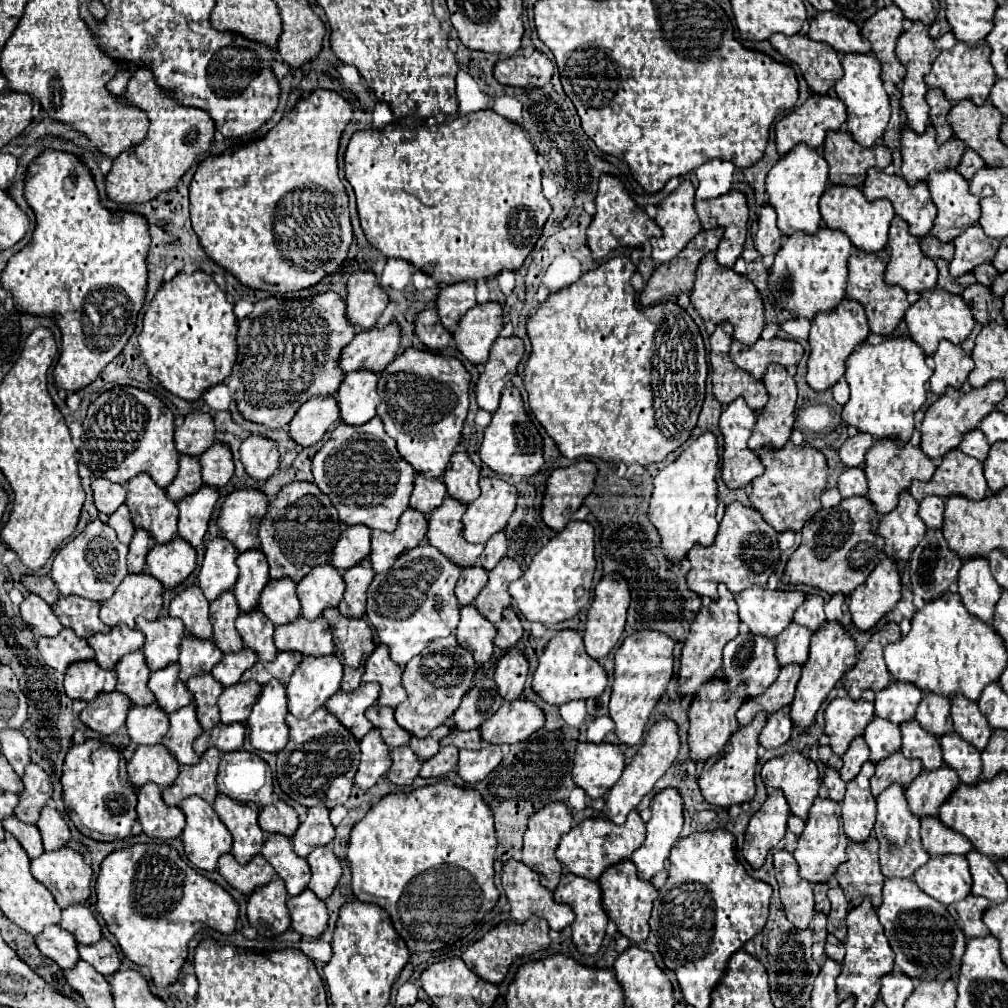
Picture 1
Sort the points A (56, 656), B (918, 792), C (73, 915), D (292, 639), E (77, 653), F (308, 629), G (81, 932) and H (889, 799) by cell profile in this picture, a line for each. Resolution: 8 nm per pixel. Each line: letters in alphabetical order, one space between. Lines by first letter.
A E
B
C G
D F
H

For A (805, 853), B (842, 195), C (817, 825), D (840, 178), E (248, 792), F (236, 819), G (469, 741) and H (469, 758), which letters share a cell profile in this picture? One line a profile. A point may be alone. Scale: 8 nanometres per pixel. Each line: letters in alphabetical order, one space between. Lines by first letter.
A C
B
D
E
F
G
H

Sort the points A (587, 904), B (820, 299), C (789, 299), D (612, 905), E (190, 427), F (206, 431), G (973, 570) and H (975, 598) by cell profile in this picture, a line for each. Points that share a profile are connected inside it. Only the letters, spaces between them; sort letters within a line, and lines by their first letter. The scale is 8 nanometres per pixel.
A
B C
D
E F
G H

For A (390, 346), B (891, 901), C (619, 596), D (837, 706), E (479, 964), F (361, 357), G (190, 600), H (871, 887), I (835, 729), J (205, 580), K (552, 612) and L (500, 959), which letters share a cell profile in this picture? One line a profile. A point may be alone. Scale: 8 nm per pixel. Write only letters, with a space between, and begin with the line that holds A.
A F
B
C
D I
E L
G
H
J
K

